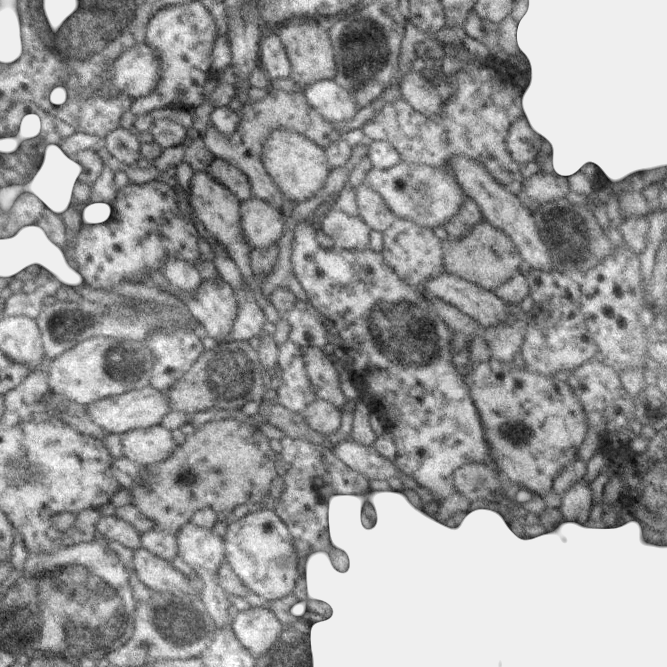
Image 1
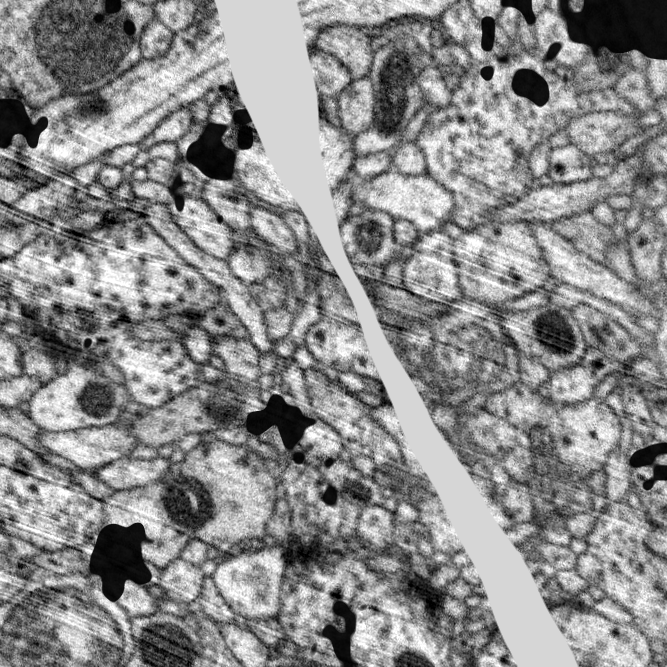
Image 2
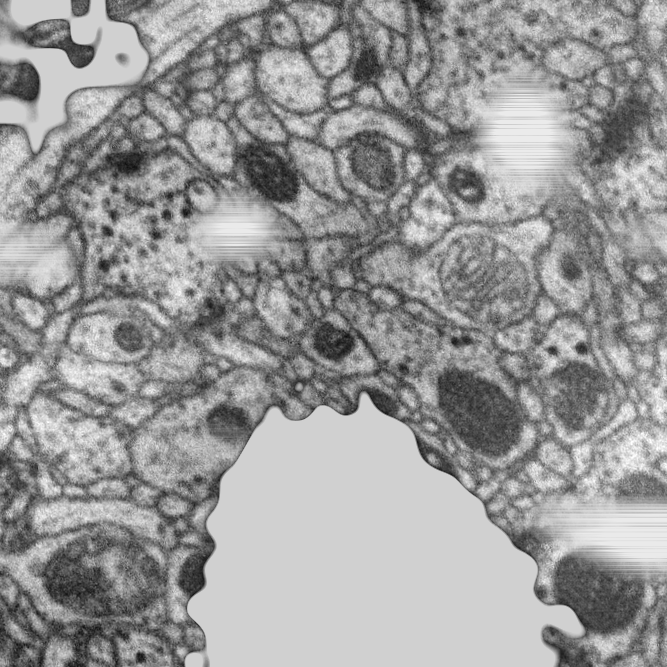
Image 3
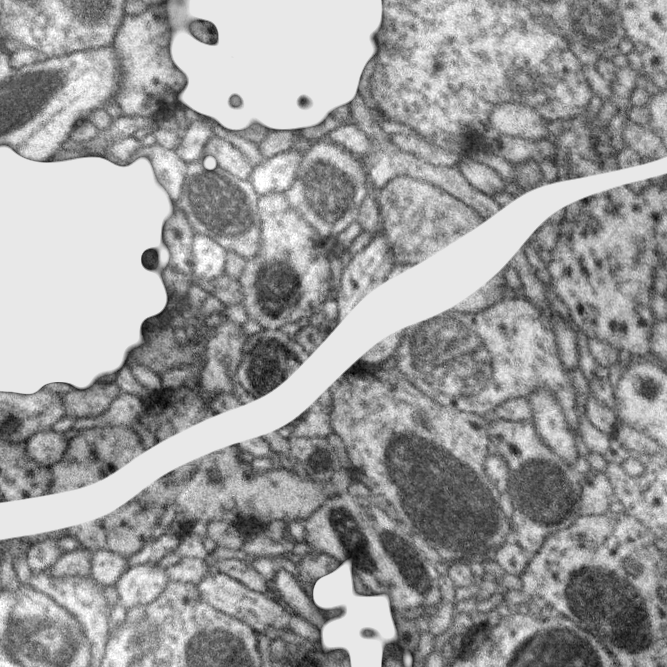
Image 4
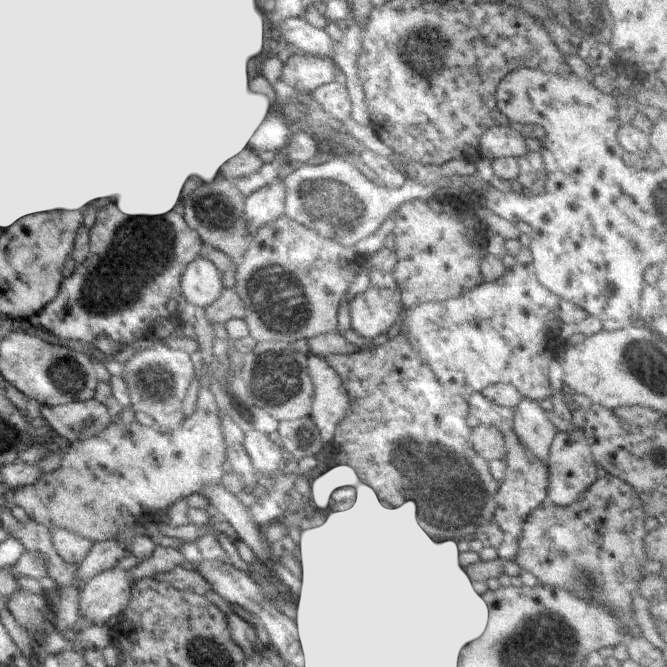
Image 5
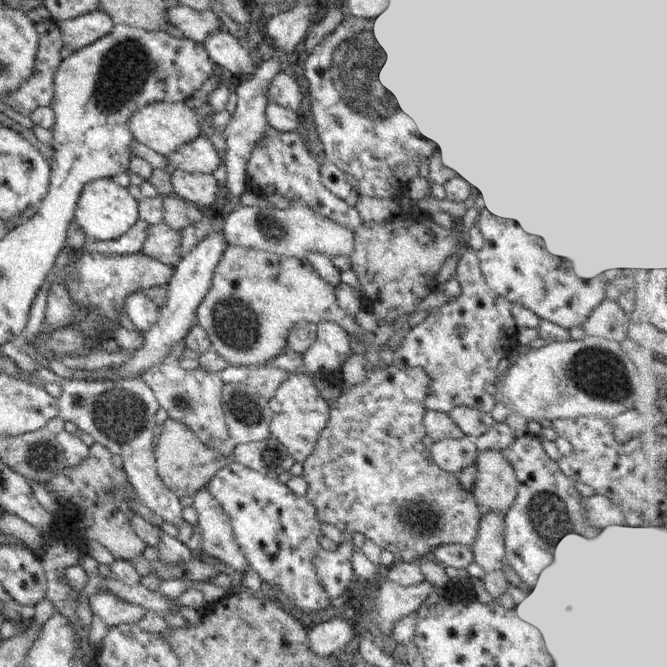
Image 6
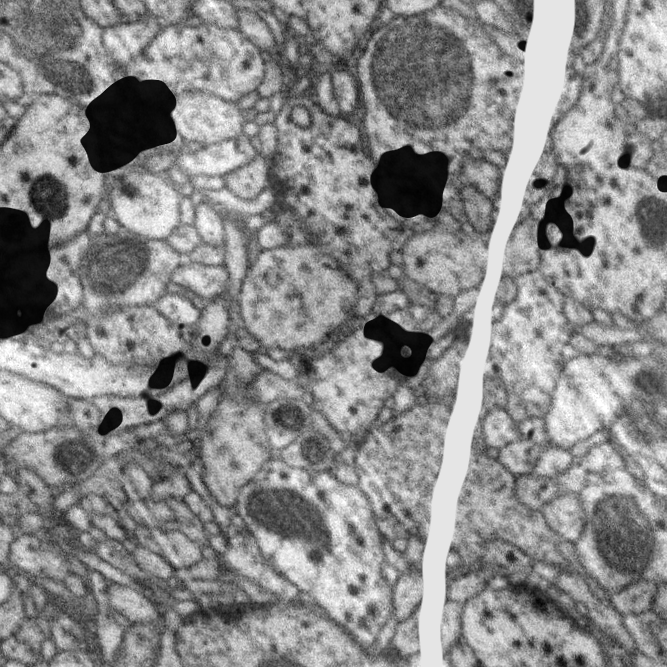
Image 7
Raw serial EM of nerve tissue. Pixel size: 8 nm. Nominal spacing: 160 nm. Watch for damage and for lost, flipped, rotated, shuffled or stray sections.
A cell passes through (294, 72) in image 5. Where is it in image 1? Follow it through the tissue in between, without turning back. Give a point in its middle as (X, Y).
(274, 62)

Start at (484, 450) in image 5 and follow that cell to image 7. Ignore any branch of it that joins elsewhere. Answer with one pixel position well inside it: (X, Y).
(519, 457)

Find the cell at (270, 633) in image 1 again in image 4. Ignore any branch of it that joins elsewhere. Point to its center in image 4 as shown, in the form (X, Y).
(257, 610)

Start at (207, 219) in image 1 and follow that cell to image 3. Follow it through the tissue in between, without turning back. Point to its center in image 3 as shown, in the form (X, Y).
(211, 141)

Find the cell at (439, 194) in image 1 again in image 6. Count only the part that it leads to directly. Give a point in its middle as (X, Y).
(188, 288)

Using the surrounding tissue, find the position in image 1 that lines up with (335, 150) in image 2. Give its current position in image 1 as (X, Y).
(298, 140)

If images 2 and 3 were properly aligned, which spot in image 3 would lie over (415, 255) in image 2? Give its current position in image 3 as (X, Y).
(423, 183)

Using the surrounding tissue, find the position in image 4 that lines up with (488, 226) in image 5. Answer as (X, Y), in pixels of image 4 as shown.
(477, 205)

